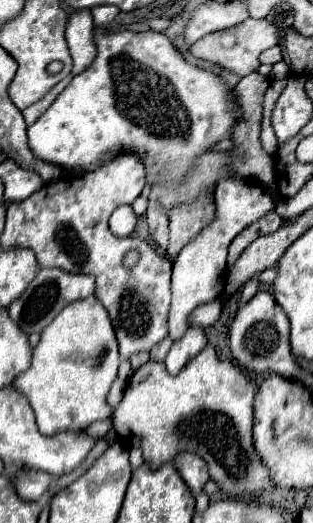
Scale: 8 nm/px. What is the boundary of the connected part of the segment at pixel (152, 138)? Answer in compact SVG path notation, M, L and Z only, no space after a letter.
M95 27L93 43L97 47L93 63L83 73L75 75L47 113L27 129L29 147L37 159L59 167L91 169L103 161L105 153L121 149L123 153L147 155L147 183L177 183L197 155L229 135L239 117L233 91L227 93L225 83L213 73L189 65L171 45L169 37L153 31L137 33L129 29Z

